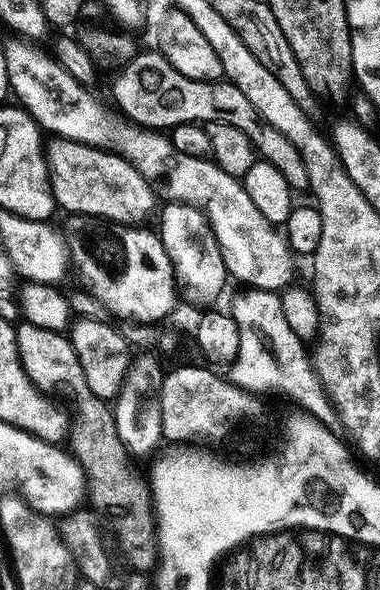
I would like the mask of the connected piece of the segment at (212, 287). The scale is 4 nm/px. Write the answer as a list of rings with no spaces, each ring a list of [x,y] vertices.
[[[170,201],[165,204],[167,207],[162,211],[162,231],[160,238],[168,257],[174,266],[174,278],[183,288],[190,290],[190,295],[200,302],[206,303],[209,299],[214,299],[228,284],[226,266],[220,245],[210,228],[210,222],[206,219],[206,212],[200,207],[185,201]]]

